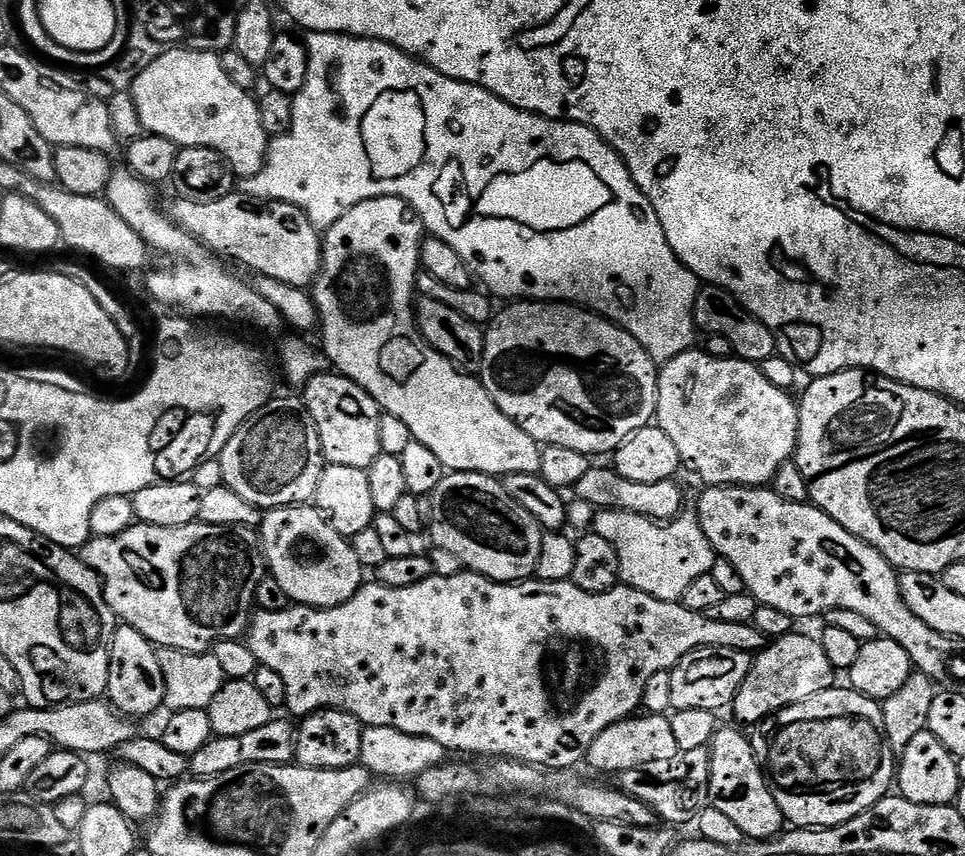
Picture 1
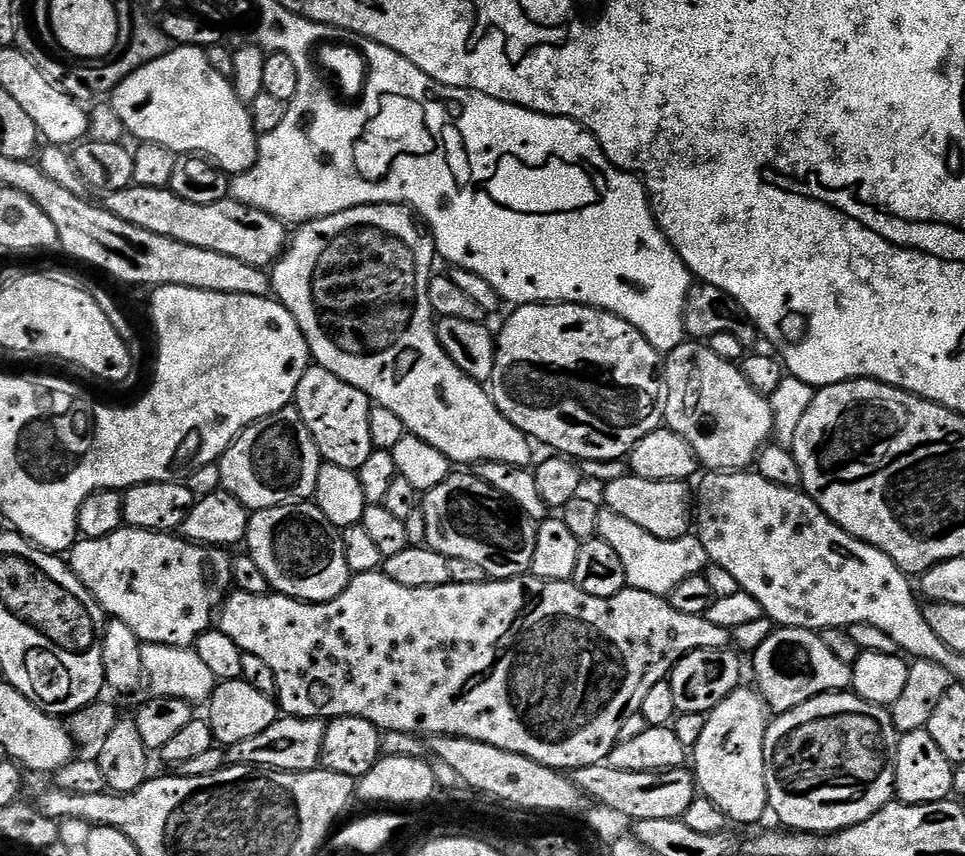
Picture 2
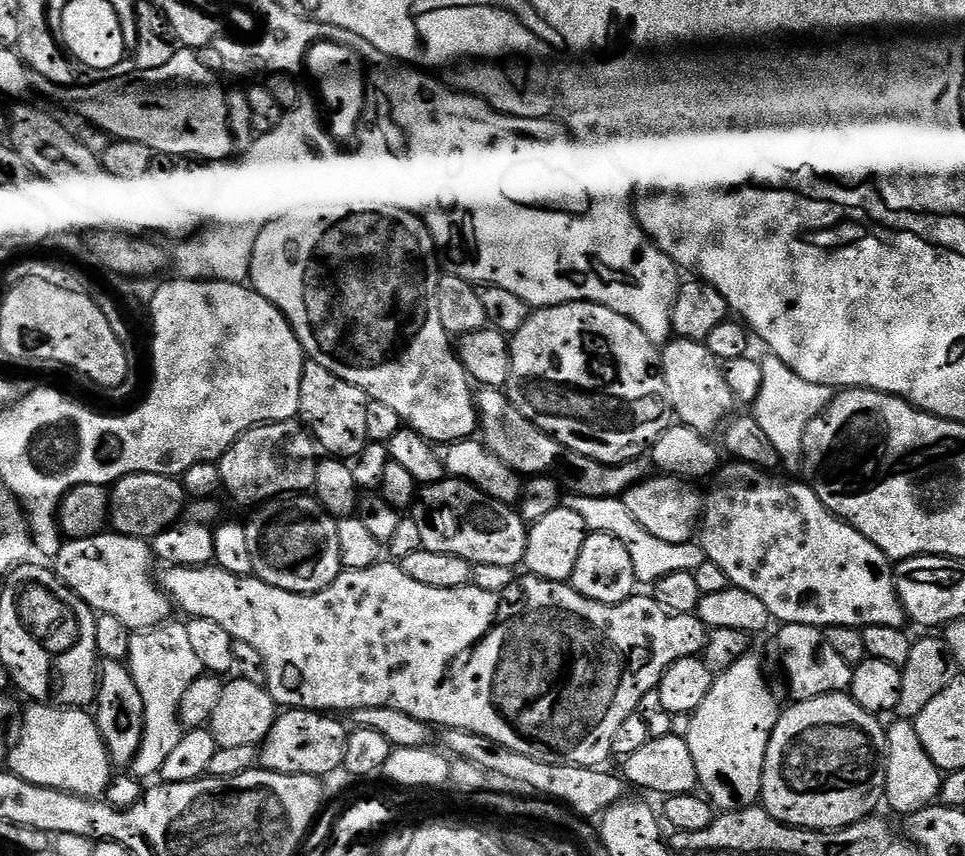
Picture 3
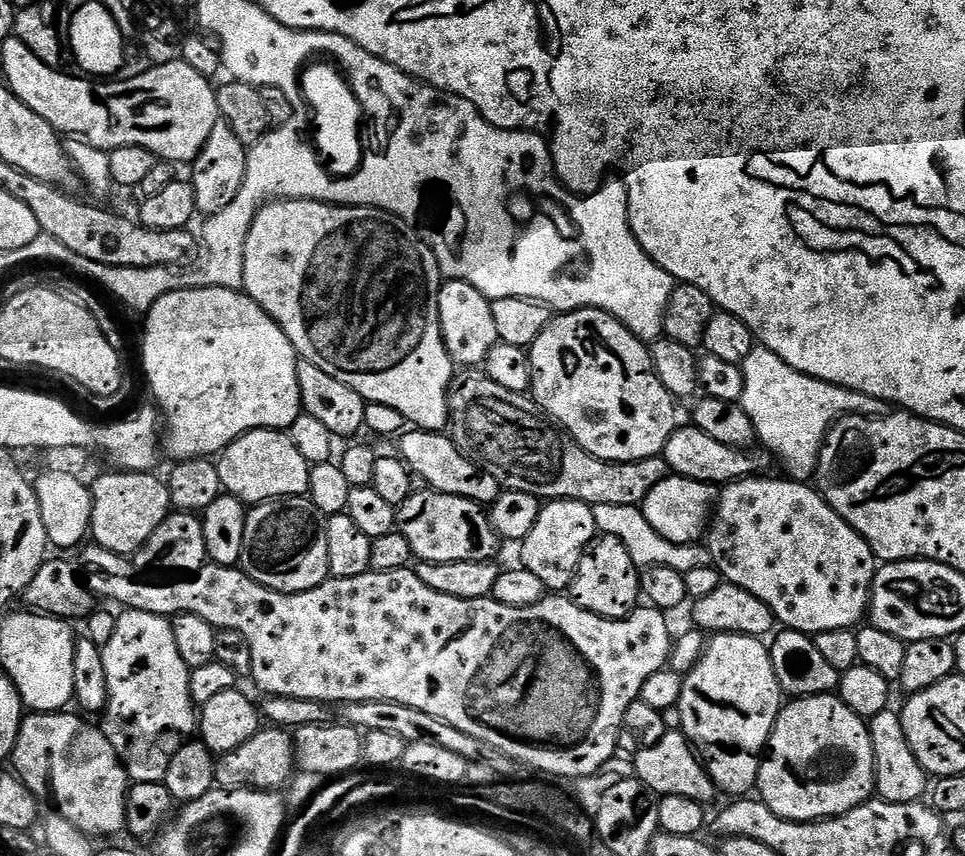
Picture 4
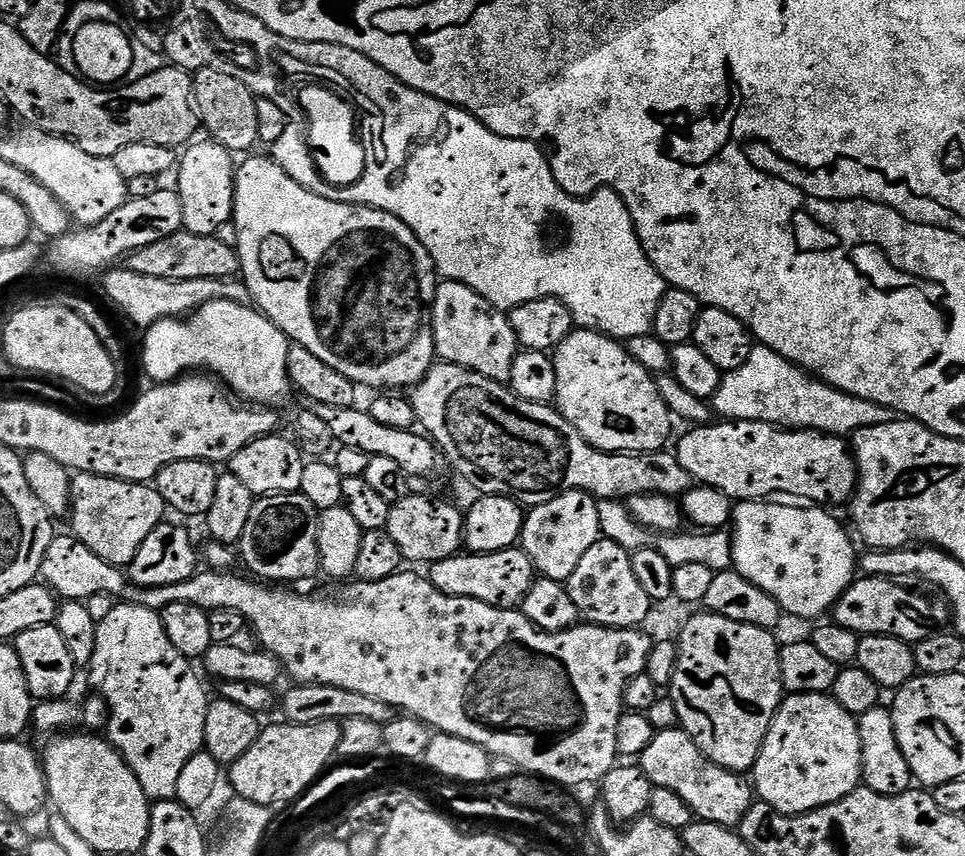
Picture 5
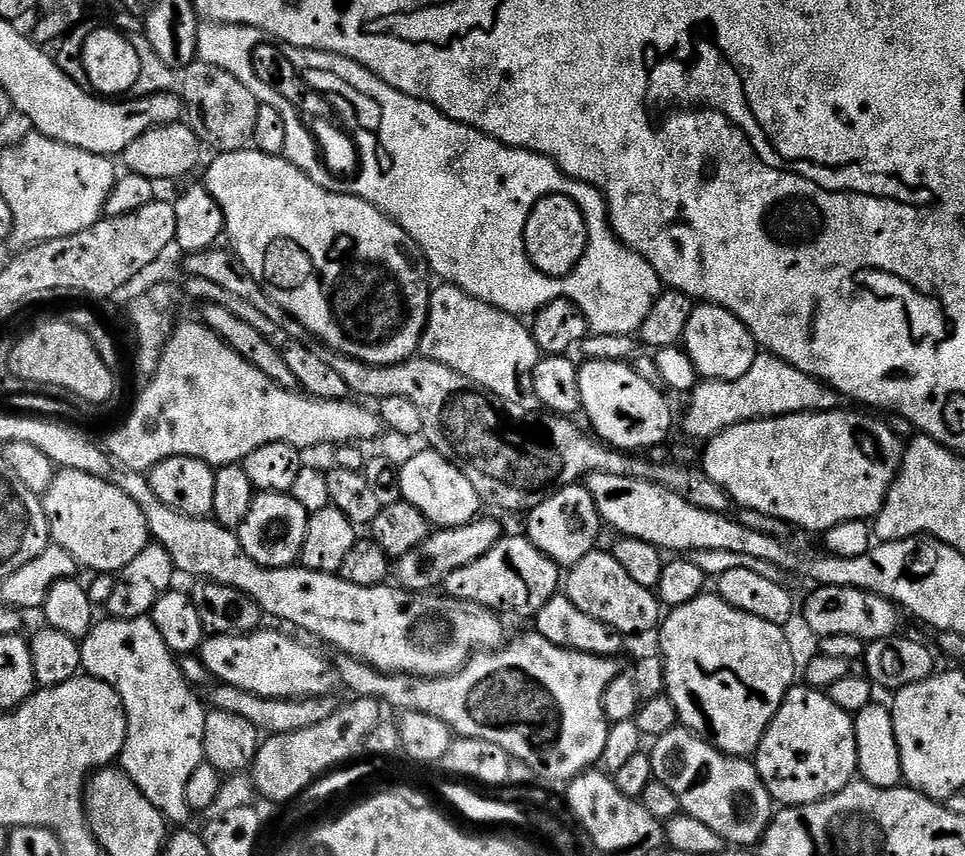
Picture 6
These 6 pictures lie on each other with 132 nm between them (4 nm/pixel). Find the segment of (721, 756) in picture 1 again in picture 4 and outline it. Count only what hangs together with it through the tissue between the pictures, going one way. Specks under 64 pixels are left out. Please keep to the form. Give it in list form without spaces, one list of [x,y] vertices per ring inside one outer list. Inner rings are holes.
[[[713,635],[695,668],[684,676],[679,727],[694,745],[717,789],[728,798],[744,798],[755,789],[768,739],[780,717],[780,696],[772,653],[759,636]]]

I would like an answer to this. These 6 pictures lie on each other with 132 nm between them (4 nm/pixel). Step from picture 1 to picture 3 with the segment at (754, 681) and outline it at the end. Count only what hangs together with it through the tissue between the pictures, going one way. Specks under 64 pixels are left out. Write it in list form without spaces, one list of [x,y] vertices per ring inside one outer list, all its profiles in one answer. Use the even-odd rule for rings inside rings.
[[[785,624],[779,630],[781,632],[776,636],[776,644],[780,647],[780,664],[784,667],[788,688],[796,700],[840,694],[851,689],[853,665],[842,662],[821,629],[801,624]]]

